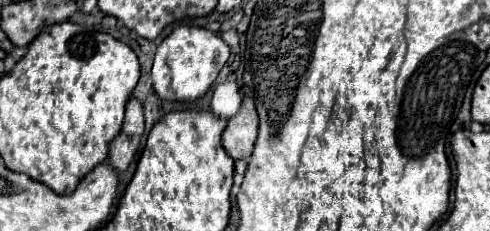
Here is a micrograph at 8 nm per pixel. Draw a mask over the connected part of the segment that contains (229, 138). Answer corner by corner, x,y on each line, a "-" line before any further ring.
244,97
240,111
228,121
230,123
222,133
222,147
234,161
250,159
258,137
258,115
254,101
250,97

